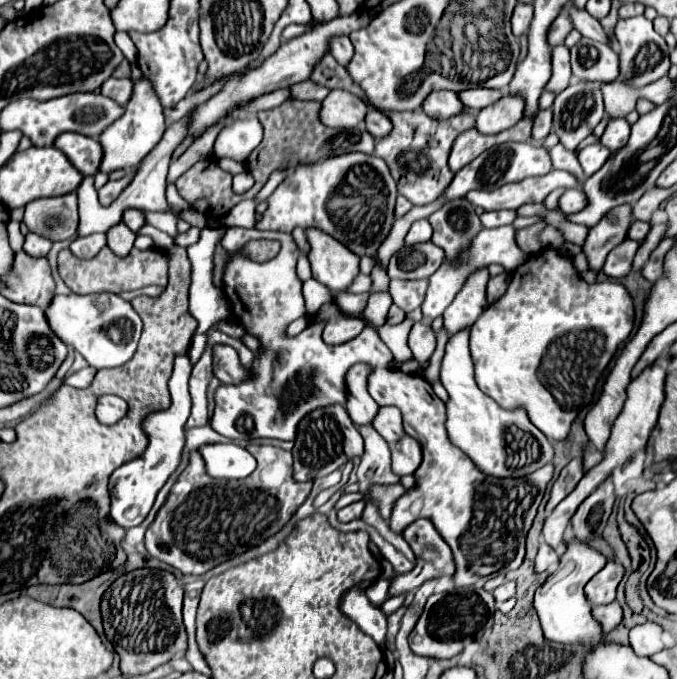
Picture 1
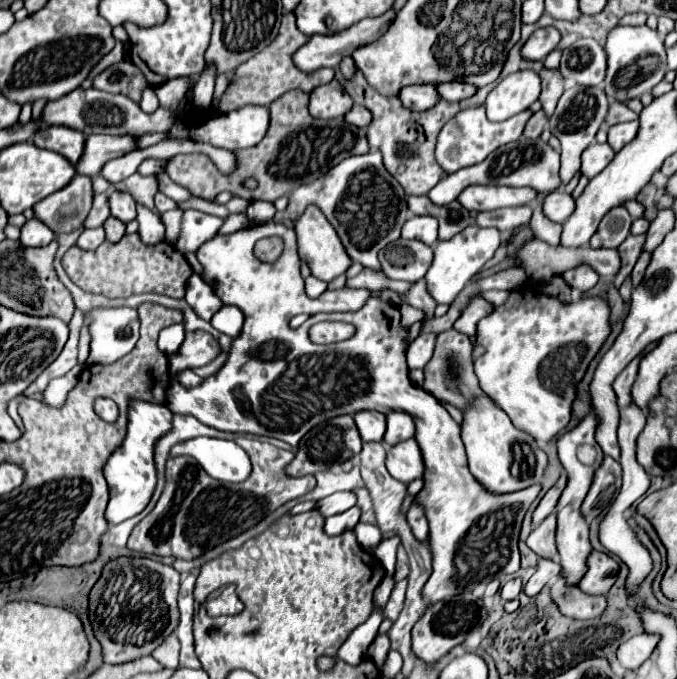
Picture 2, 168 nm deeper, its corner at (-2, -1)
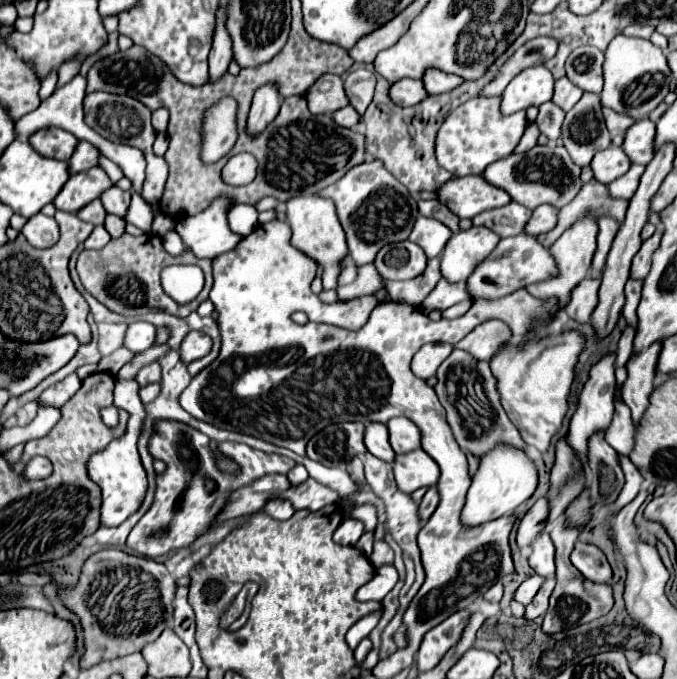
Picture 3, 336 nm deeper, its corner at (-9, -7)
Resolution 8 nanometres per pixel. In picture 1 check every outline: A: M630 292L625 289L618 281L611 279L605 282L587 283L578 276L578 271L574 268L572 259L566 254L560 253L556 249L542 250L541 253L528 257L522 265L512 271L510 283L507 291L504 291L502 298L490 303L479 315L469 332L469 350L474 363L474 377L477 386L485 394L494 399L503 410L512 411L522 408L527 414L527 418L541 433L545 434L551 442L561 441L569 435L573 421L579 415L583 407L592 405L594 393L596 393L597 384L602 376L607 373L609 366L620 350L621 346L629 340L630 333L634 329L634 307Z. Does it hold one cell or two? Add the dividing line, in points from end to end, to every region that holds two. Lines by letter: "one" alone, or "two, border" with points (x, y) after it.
A: one

